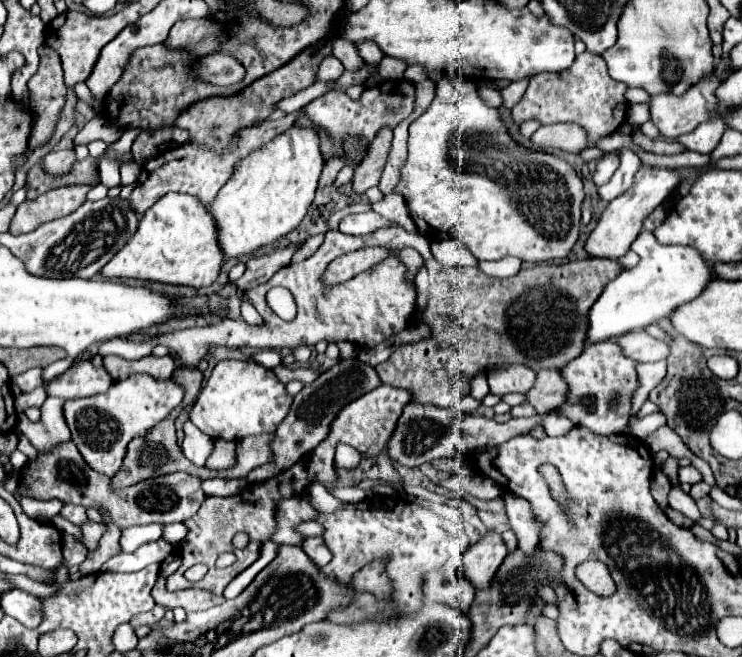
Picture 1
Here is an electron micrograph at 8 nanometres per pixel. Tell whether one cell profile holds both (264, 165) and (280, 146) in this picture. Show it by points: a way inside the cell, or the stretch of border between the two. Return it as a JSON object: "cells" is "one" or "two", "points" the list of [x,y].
{"cells":"one","points":[[275,157]]}

